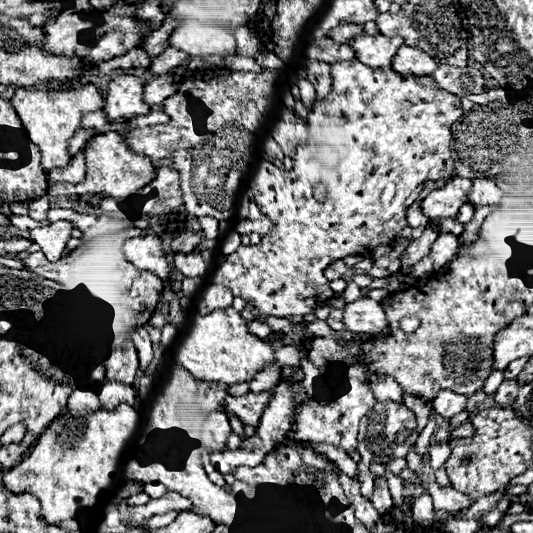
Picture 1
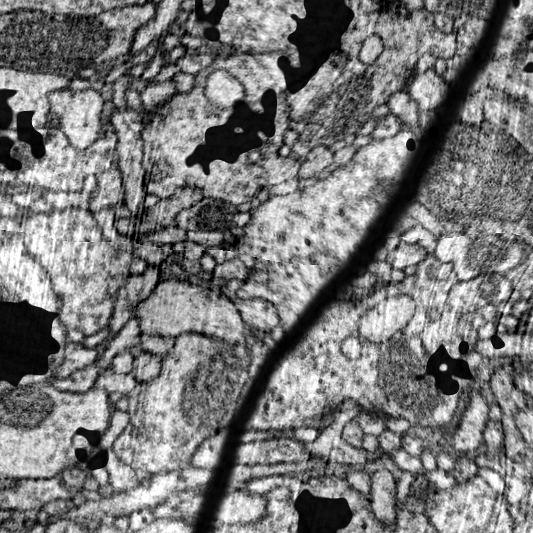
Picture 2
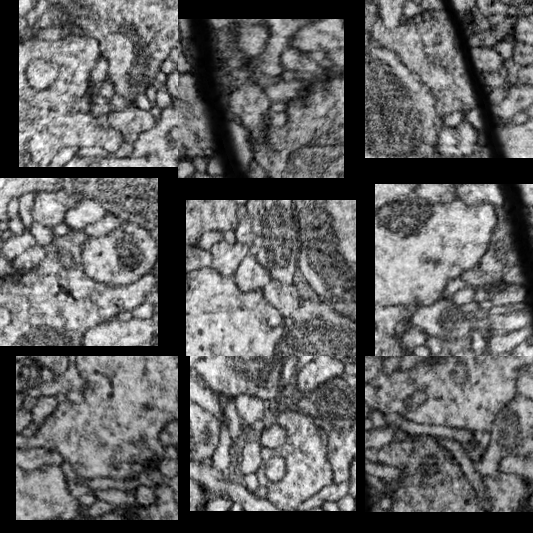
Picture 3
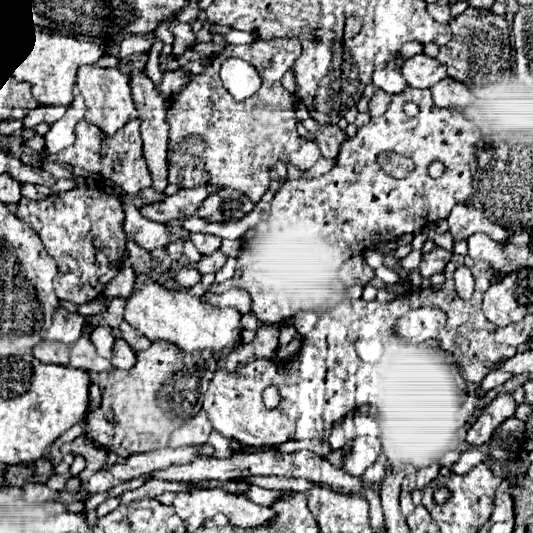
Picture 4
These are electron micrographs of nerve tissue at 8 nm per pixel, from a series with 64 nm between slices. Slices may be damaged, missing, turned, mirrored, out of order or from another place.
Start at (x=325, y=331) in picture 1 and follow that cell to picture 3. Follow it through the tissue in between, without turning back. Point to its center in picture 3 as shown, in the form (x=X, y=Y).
(x=146, y=496)

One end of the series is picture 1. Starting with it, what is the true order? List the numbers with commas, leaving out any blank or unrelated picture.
1, 3, 4, 2

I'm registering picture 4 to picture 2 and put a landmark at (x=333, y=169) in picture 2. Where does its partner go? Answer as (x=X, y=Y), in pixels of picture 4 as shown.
(x=344, y=154)

